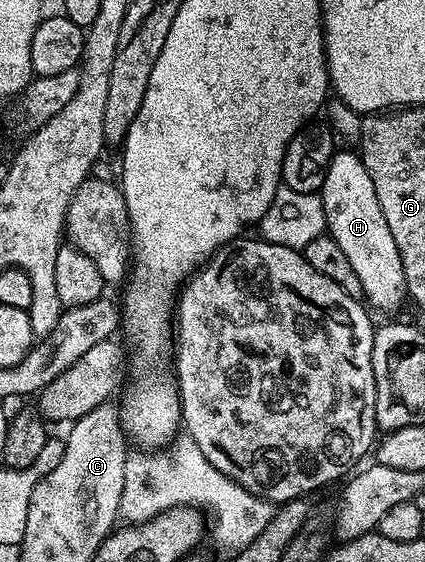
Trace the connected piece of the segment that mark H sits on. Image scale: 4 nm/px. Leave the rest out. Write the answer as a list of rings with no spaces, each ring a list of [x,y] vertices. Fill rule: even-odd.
[[[334,151],[319,195],[328,235],[333,236],[343,254],[347,254],[351,267],[359,277],[359,286],[363,286],[363,297],[368,307],[393,312],[401,303],[406,303],[403,262],[395,247],[395,238],[391,238],[387,218],[383,218],[379,198],[375,198],[375,182],[371,182],[371,174],[367,174],[367,166],[363,166],[356,151]]]

